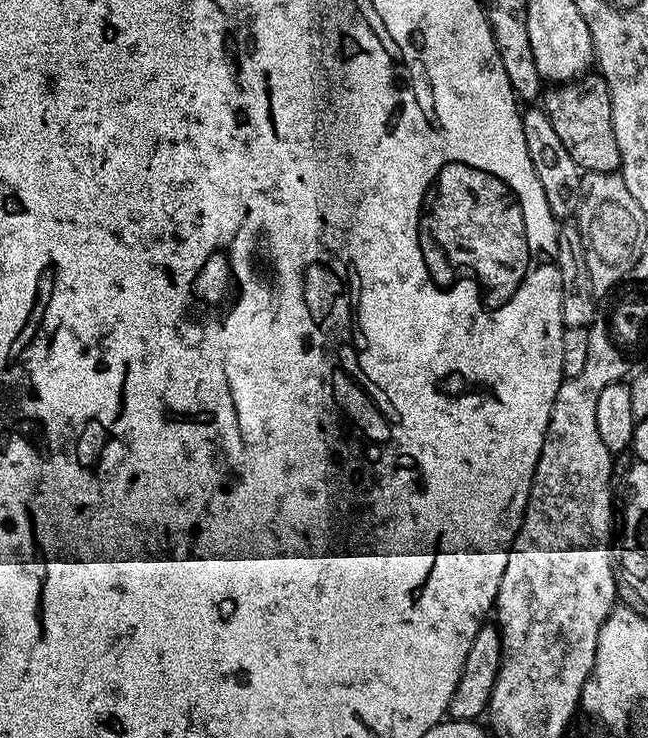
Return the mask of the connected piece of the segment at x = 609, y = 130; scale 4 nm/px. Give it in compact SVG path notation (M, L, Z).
M585 74L578 80L549 87L542 96L544 113L550 118L560 141L574 162L584 172L614 172L620 160L617 139L614 138L614 122L610 106L610 90L603 76Z

